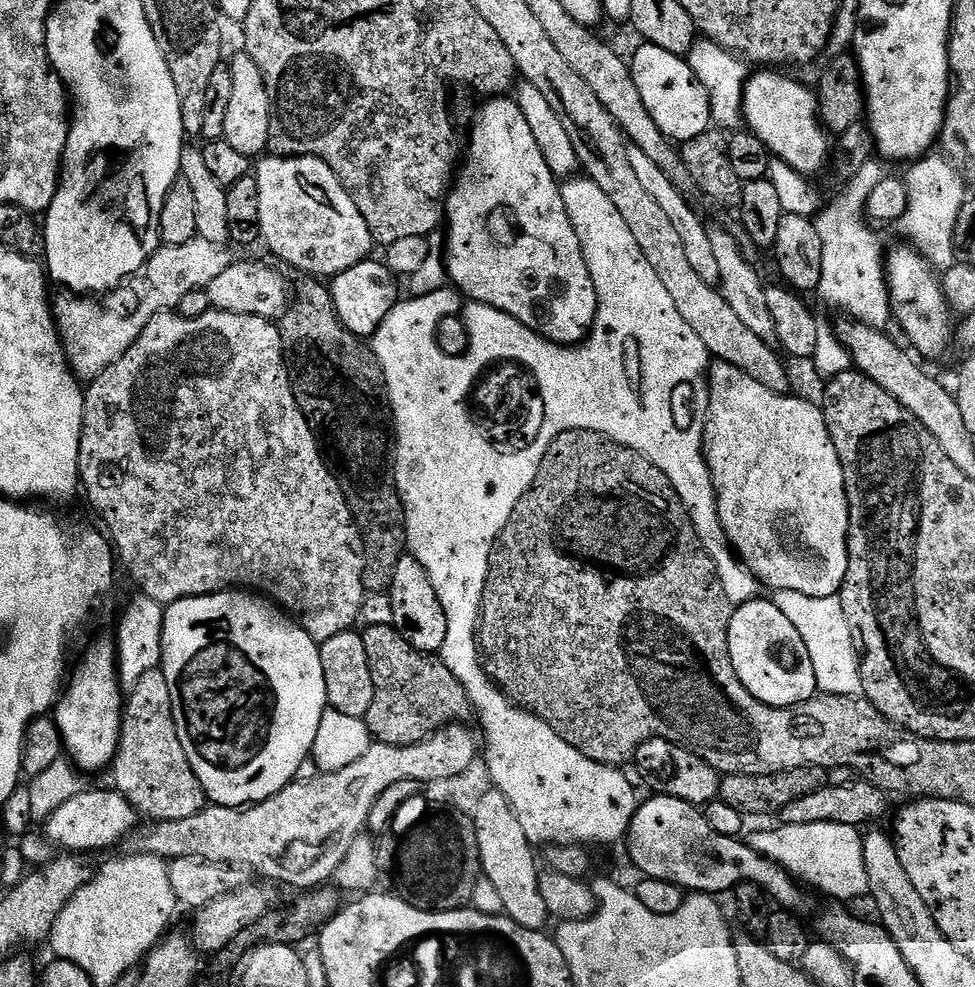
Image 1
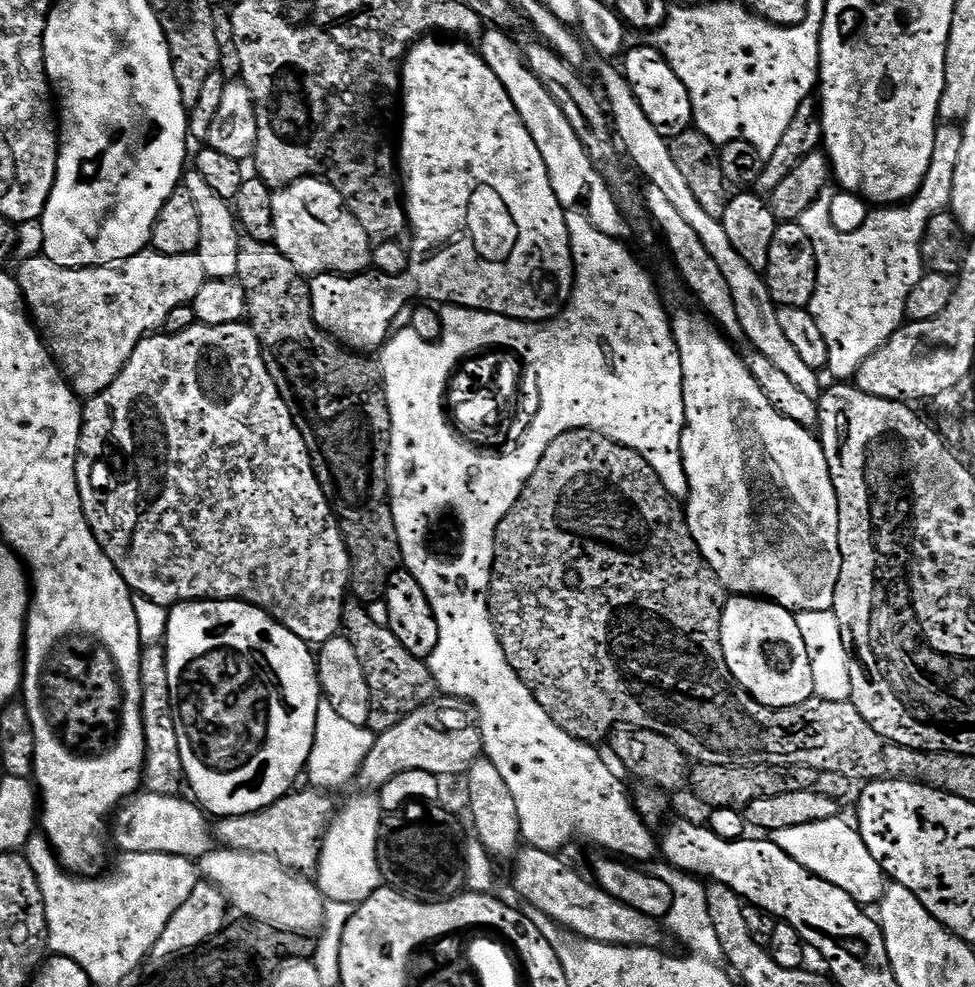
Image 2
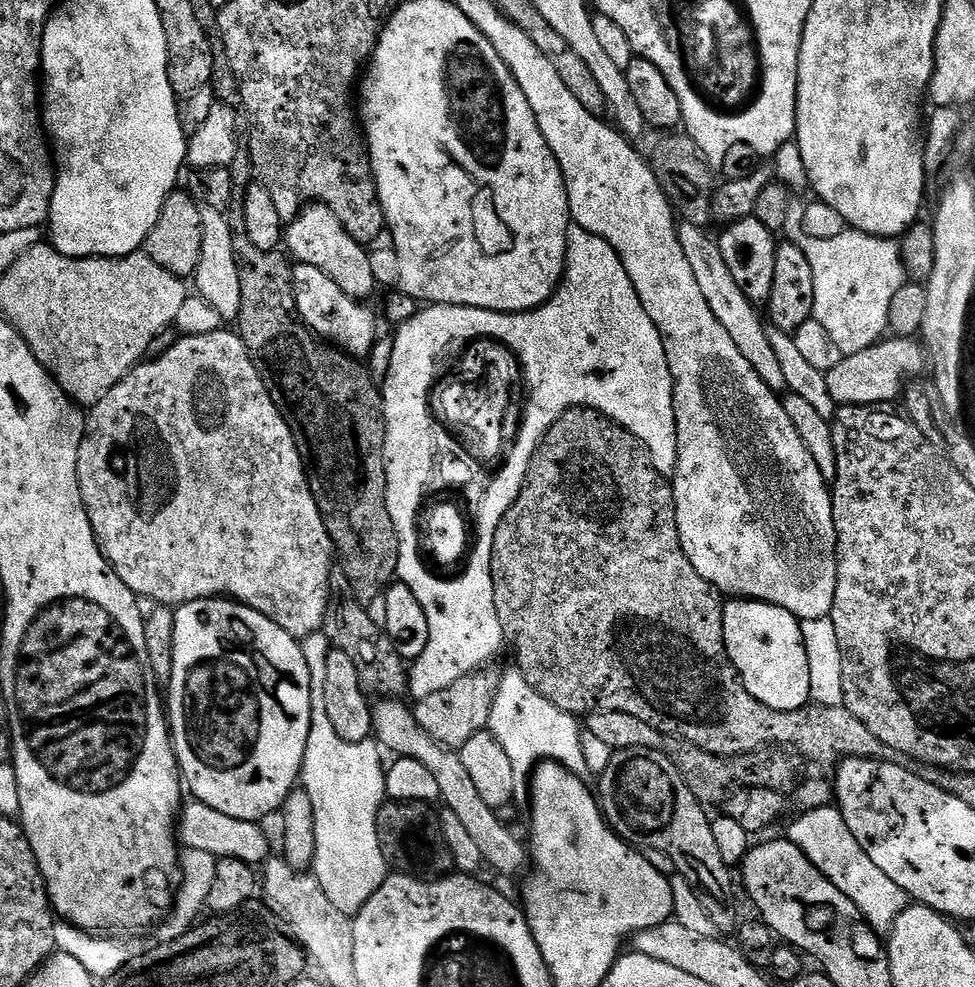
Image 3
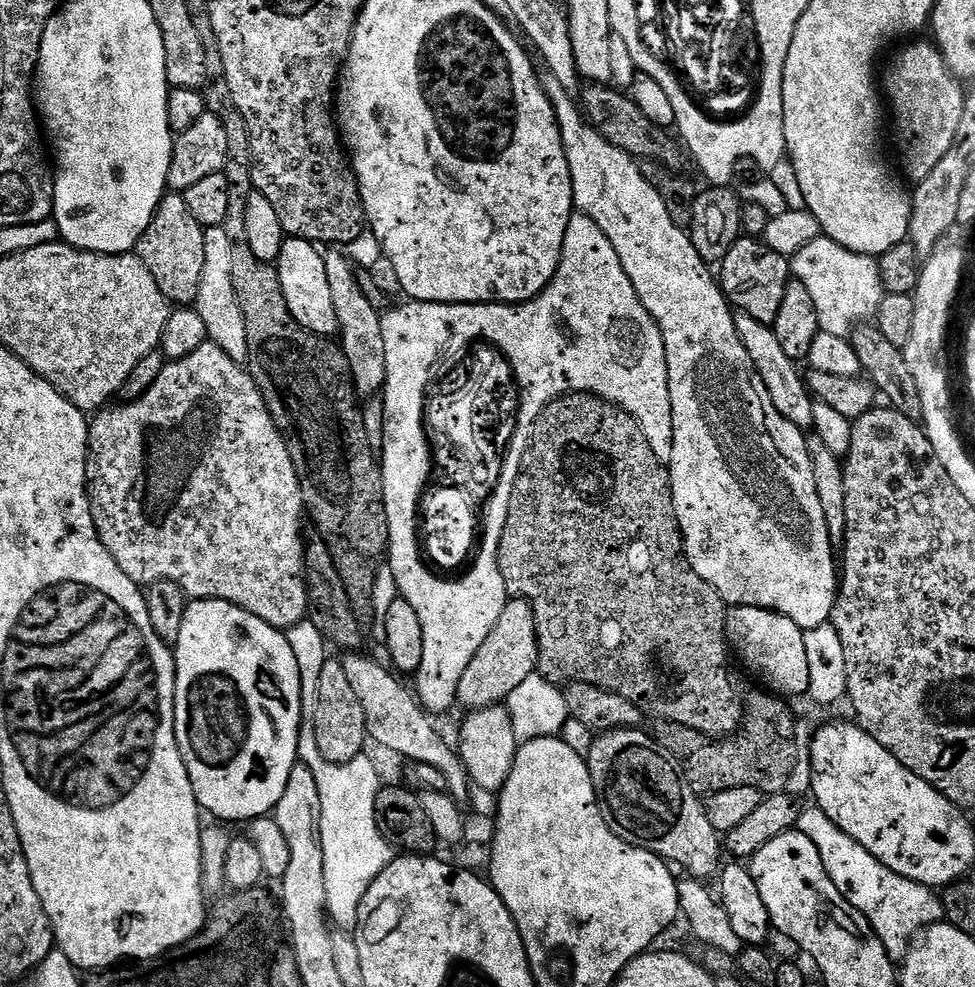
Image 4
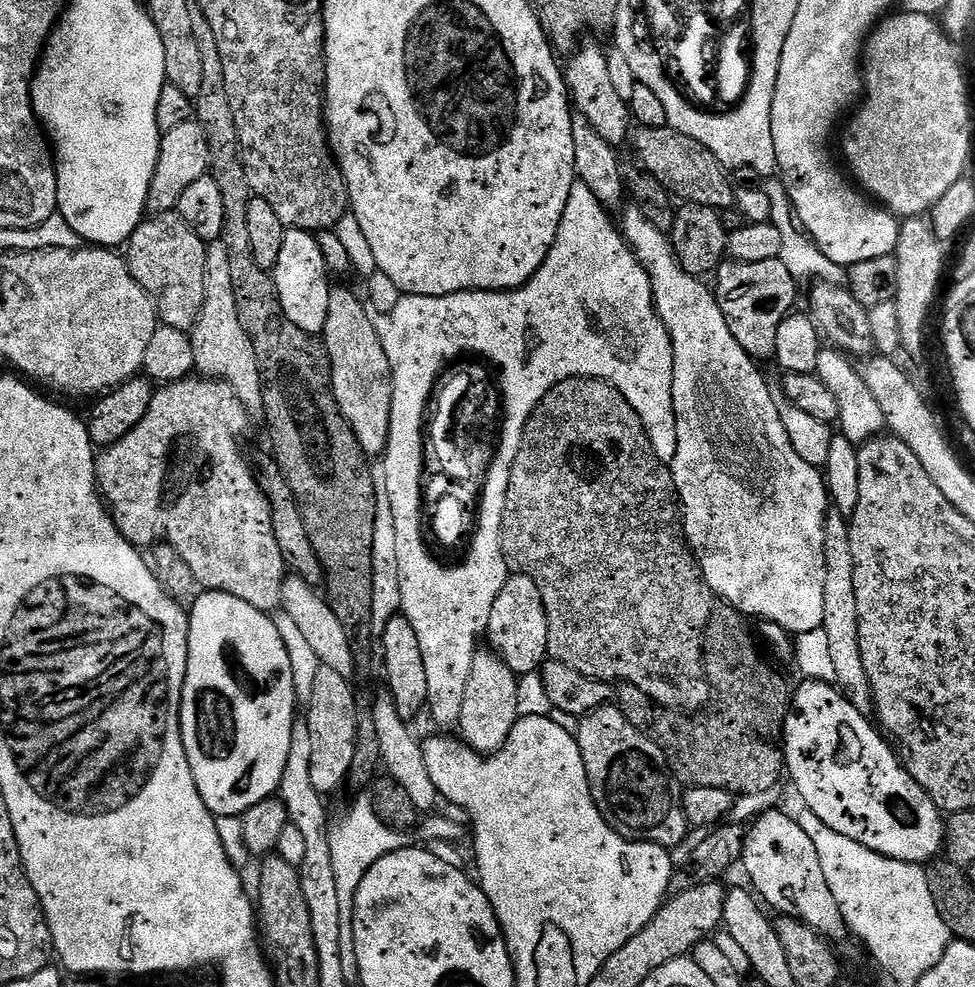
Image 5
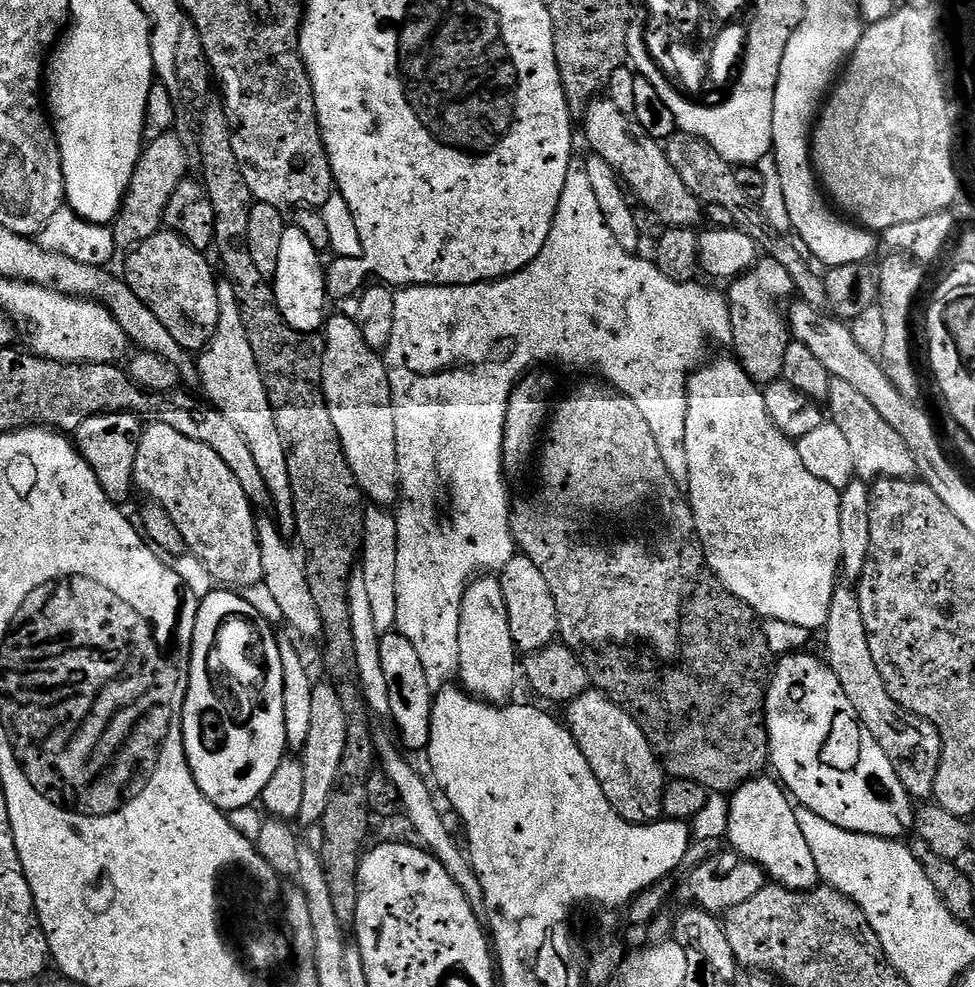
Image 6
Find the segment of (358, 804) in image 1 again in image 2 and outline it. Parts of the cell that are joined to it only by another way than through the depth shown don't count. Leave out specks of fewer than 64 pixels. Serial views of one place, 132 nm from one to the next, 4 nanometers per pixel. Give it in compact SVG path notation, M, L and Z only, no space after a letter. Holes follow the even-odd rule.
M434 698L430 703L423 704L418 710L414 710L410 715L404 716L402 722L398 722L394 726L390 726L390 730L379 733L377 735L374 746L370 750L370 754L366 754L366 762L360 767L360 774L358 777L358 784L361 784L361 789L364 790L378 790L382 786L386 786L386 782L390 782L390 778L394 778L399 772L405 772L406 770L426 770L426 774L434 774L435 776L452 774L452 775L465 775L468 769L472 767L472 763L481 759L484 751L484 743L480 737L480 729L478 727L478 721L476 719L476 713L465 701L455 698ZM293 790L261 812L226 816L215 825L214 836L225 849L272 855L283 868L295 874L312 874L320 862L320 842L333 819L332 804L320 790Z

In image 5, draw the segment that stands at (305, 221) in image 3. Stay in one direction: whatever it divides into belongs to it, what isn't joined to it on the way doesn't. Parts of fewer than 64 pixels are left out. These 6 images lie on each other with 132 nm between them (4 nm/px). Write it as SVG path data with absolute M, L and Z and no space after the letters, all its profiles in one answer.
M336 286L331 289L329 316L326 318L322 339L330 358L332 393L338 410L342 410L346 422L350 422L354 438L358 438L358 446L362 446L364 455L380 458L388 451L392 371L386 350L382 350L376 320L368 317L369 309L361 297L360 300L348 288Z

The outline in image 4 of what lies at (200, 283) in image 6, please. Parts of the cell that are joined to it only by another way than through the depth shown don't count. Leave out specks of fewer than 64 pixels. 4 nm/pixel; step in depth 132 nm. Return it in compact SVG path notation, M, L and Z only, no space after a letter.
M165 194L160 199L150 226L136 243L134 254L143 260L145 266L154 274L158 290L176 306L195 305L198 286L202 282L202 266L206 263L204 227L194 219L186 206L183 195Z

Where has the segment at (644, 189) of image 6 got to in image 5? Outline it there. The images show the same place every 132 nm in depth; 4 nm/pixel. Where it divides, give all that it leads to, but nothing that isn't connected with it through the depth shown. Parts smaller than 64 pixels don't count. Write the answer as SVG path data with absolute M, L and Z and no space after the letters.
M581 43L577 47L572 60L566 64L566 79L570 89L571 99L577 113L585 115L598 132L613 146L620 146L624 139L629 139L630 129L634 121L630 115L630 104L620 97L618 90L610 79L610 66L605 49L600 49L596 44Z

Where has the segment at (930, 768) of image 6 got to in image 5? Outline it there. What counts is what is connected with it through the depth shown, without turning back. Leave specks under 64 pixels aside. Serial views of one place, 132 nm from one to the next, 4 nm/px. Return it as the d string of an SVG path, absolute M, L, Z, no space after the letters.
M839 510L829 511L826 518L826 610L823 630L830 641L830 656L834 658L835 683L859 712L868 714L873 711L874 705L858 642L858 598L854 590L854 550L850 542L849 523L849 517Z

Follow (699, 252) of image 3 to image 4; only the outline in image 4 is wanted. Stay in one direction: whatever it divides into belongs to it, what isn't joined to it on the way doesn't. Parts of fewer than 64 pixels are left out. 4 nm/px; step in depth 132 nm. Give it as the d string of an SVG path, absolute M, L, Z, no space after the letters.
M736 312L735 318L738 338L742 338L742 346L746 346L746 354L750 354L750 362L754 362L766 390L770 390L770 402L774 402L778 414L782 414L786 422L794 422L794 426L798 426L801 430L811 429L814 422L814 397L808 391L802 372L800 376L799 370L796 369L799 368L797 361L786 358L785 352L782 351L775 327L754 322L754 318L750 318L745 312Z

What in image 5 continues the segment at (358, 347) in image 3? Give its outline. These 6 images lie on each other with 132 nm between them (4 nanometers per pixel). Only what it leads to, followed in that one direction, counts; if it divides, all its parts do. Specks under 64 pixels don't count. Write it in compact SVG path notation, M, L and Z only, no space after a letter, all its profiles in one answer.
M297 228L285 229L281 253L273 268L273 280L279 292L280 305L290 322L300 330L321 335L329 316L329 294L332 282L325 266L325 258L318 246L316 236Z

